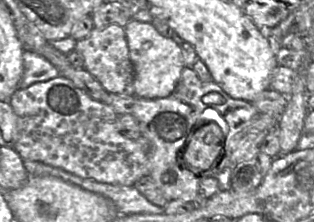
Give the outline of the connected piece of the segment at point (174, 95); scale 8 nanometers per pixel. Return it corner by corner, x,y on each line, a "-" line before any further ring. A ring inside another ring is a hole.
185,66
174,91
168,97
136,97
131,115
138,121
142,136
151,144
148,155
149,176
164,198
167,201
180,199
192,202
203,179
215,178
230,166
230,156
237,145
236,136
259,115
259,112
251,102
231,98
215,82
201,81
192,67

